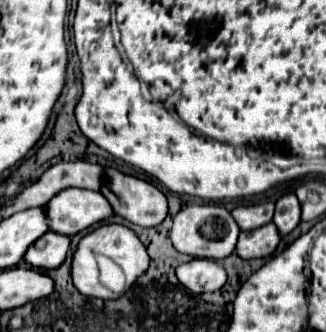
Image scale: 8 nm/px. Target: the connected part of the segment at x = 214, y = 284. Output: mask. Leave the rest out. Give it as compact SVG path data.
M193 258L191 262L181 264L177 268L177 278L185 288L201 294L201 292L219 290L227 282L227 272L215 260Z

